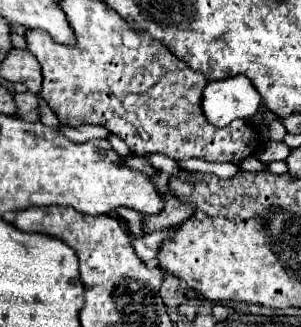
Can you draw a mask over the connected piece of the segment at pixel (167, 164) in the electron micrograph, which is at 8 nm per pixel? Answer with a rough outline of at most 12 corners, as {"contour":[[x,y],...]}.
{"contour":[[160,154],[146,156],[158,172],[176,174],[178,162]]}

